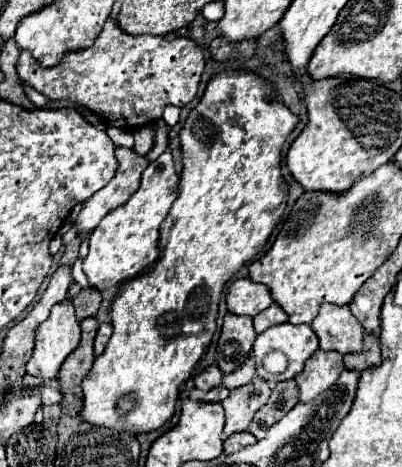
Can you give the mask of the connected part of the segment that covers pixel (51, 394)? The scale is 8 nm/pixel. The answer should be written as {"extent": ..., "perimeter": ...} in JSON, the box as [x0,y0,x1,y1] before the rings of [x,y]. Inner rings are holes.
{"extent":[30,387,62,405],"perimeter":[[[30,387],[30,393],[32,391],[40,393],[44,405],[54,405],[54,403],[62,401],[62,393],[58,389],[52,389],[52,387]]]}

